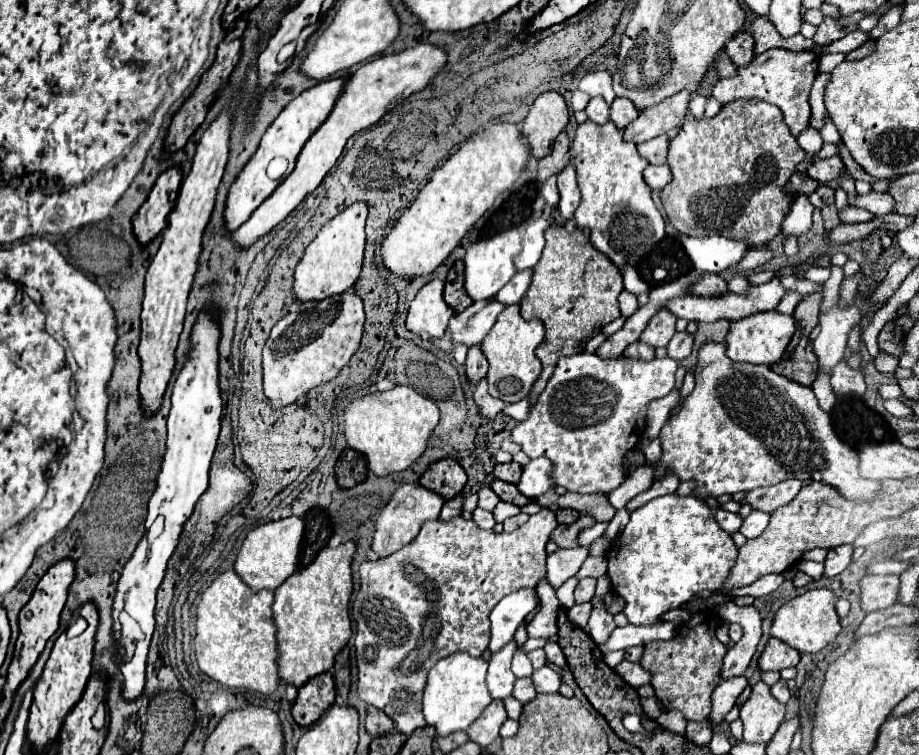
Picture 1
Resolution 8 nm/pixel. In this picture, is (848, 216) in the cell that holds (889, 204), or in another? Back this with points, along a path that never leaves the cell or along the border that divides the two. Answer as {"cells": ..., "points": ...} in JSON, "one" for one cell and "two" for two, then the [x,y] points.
{"cells":"two","points":[[850,206],[866,209],[867,211],[869,211],[869,213],[873,213],[873,215],[876,216]]}

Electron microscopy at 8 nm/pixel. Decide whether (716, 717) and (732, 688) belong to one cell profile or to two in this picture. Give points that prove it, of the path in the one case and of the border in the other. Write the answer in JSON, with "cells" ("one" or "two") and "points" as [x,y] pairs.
{"cells":"one","points":[[725,703]]}

